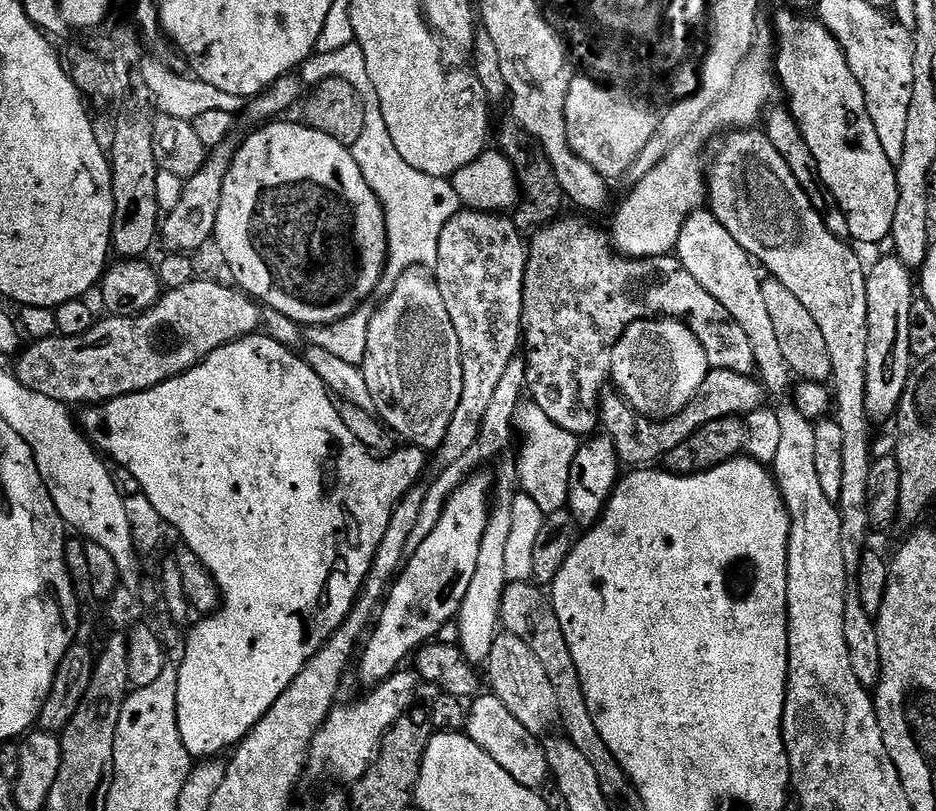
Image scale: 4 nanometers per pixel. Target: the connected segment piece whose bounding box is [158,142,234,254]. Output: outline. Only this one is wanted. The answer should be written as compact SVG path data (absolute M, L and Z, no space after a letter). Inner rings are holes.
M231 143L219 144L217 148L211 149L210 155L205 160L202 170L198 174L187 177L184 180L182 198L174 210L170 210L163 217L158 229L159 239L164 240L168 247L167 251L172 254L196 254L196 251L204 243L211 241L216 234L216 223L218 222L218 206L222 206L222 186L228 173L228 167L232 164L234 148Z

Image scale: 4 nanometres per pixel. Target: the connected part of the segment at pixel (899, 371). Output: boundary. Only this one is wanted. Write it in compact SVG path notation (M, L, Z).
M888 254L866 272L866 410L868 419L891 421L896 414L908 375L914 367L910 350L910 310L914 299L914 272L894 254Z

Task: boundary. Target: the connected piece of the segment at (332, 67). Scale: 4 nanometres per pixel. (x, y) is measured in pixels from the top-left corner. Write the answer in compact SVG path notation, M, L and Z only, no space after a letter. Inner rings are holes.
M354 42L330 54L316 52L302 63L300 77L301 83L308 88L316 87L330 78L340 78L350 82L360 99L366 102L366 125L362 130L362 138L351 145L352 156L362 170L362 178L366 178L384 211L391 275L398 277L403 272L421 266L434 266L438 262L438 238L446 222L450 222L455 212L461 211L462 205L451 179L414 170L414 166L410 166L410 162L406 162L406 158L394 150L390 130L386 130L386 122L382 118L378 92L366 70L366 54L362 54L362 46Z

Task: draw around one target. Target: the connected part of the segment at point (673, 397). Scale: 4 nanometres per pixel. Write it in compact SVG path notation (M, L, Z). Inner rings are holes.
M653 318L634 322L622 334L612 351L610 380L615 391L643 416L667 420L692 401L709 371L706 350L683 320Z

